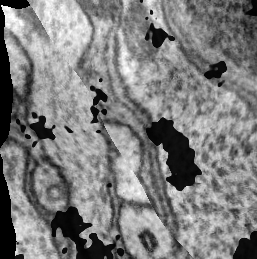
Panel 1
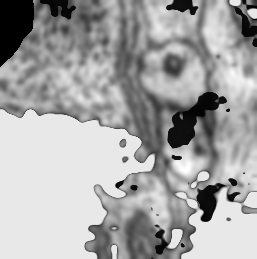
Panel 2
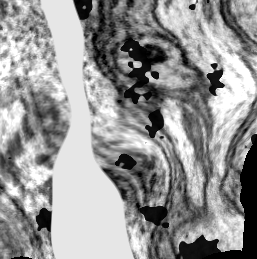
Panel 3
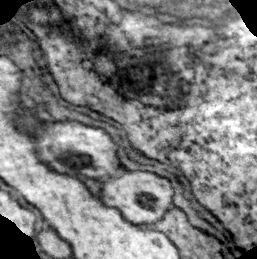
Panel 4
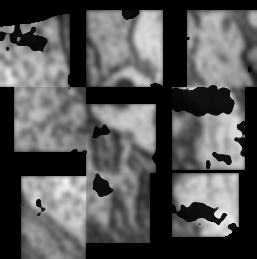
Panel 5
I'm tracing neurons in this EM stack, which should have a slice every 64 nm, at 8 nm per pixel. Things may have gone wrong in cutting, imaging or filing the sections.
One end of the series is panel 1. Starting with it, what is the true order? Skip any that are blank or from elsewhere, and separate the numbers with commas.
1, 2, 5, 4, 3

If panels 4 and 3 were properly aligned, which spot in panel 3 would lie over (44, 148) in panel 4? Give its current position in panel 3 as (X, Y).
(197, 153)

